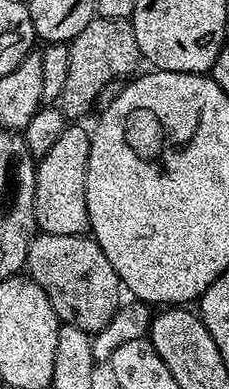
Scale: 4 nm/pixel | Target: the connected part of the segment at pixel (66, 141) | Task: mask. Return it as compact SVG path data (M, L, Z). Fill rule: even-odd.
M82 125L66 126L70 127L55 137L54 144L40 155L34 169L34 225L41 232L72 236L90 226L86 182L91 132L78 127Z

